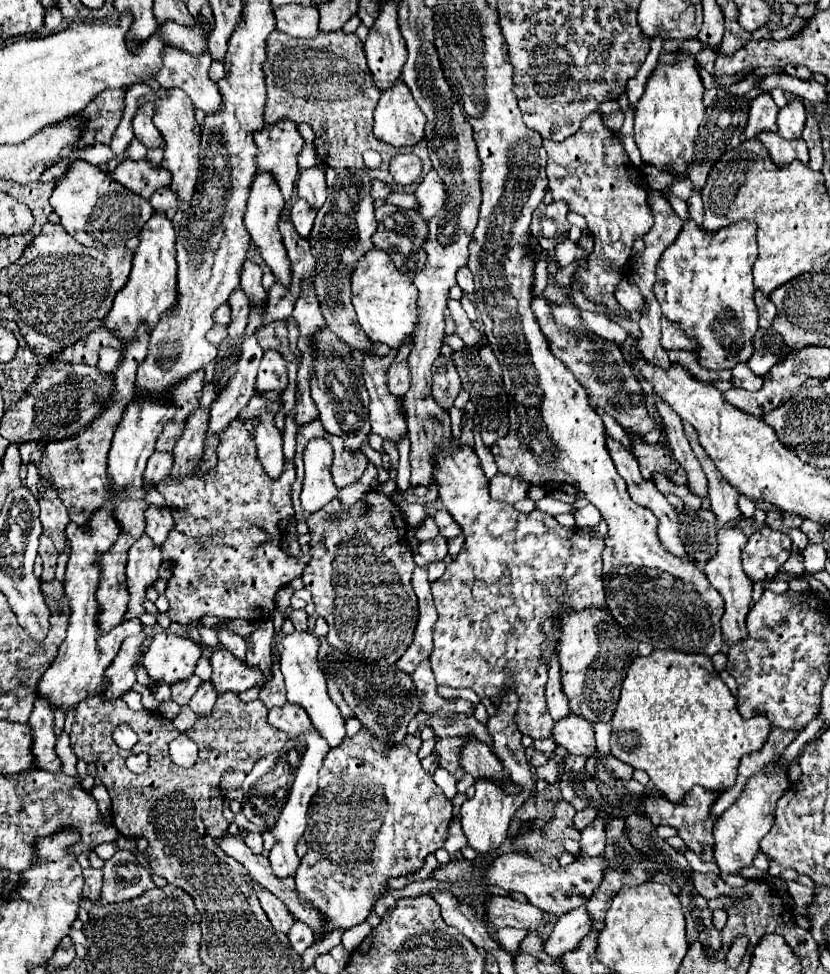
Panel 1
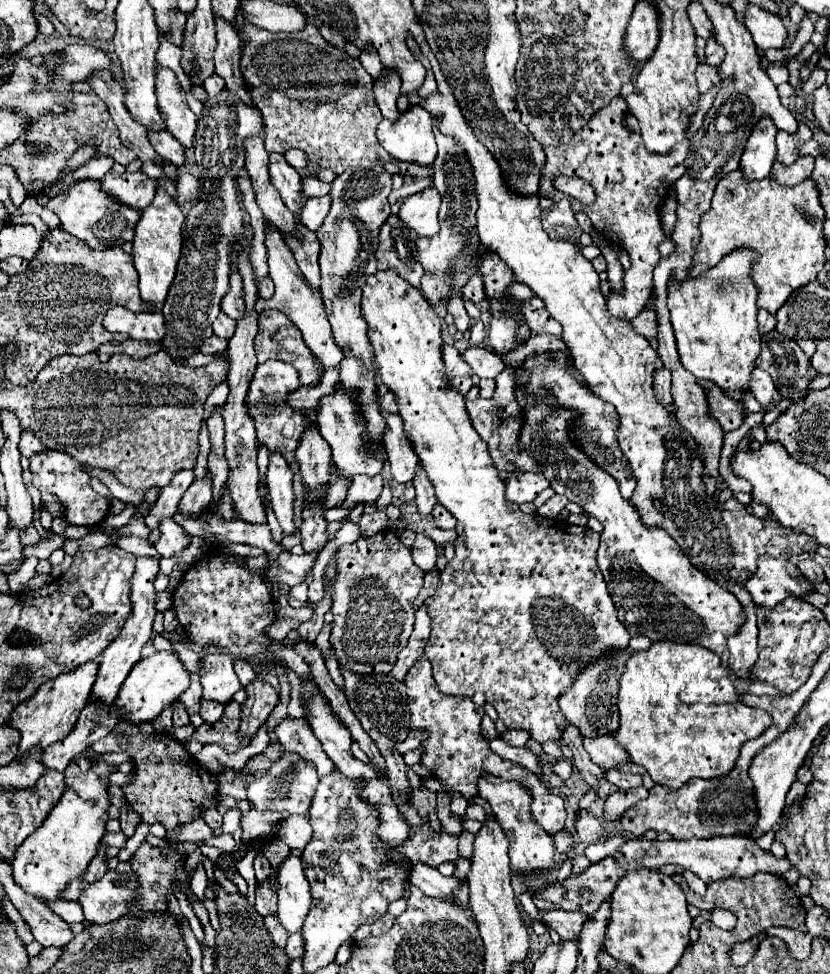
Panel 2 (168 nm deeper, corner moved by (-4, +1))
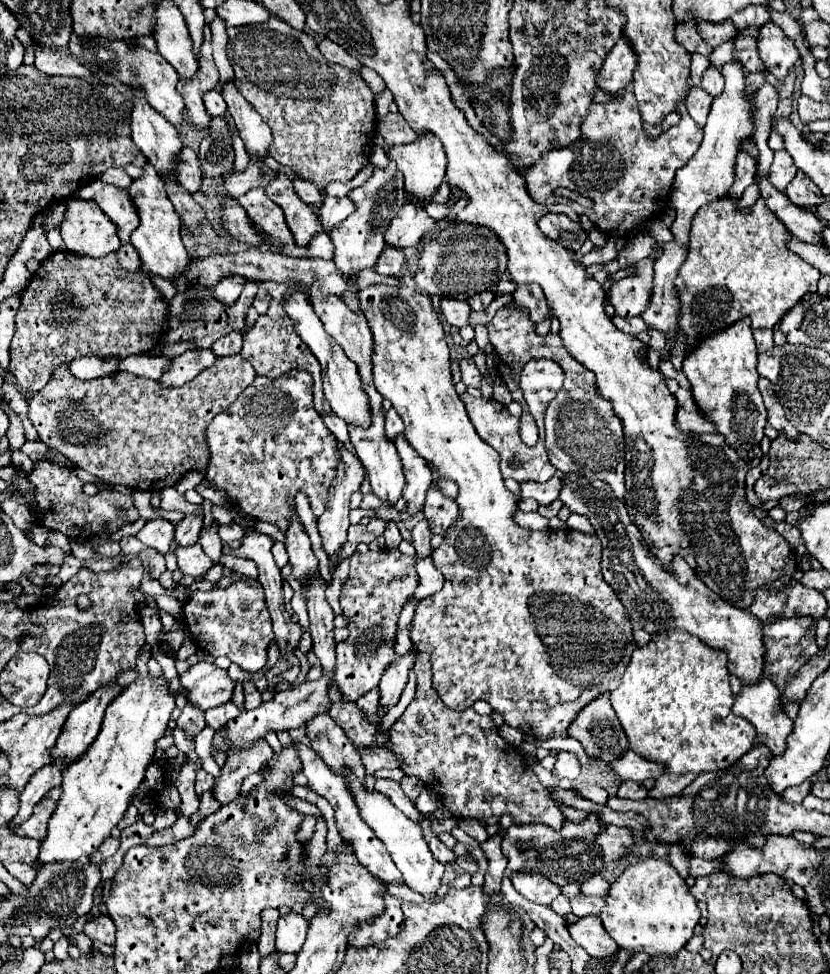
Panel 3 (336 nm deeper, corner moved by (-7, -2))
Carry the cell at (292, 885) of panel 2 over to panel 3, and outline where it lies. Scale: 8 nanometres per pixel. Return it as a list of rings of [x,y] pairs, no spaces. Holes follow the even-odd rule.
[[[287,913],[277,923],[277,949],[281,953],[297,953],[307,935],[307,919],[301,913]]]

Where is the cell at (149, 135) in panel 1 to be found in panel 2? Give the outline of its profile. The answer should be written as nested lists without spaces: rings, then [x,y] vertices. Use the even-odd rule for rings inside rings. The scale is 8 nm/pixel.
[[[152,132],[152,136],[148,136],[154,150],[166,158],[168,162],[172,162],[174,166],[182,166],[186,162],[186,156],[184,156],[184,146],[170,136],[170,132]]]

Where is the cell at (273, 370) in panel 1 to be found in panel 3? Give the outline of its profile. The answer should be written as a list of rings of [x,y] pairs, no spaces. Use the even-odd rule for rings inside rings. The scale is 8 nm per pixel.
[[[289,371],[277,379],[255,377],[251,387],[247,387],[231,407],[215,415],[215,419],[209,423],[207,443],[211,449],[207,481],[225,491],[231,503],[239,503],[245,515],[265,523],[273,523],[281,531],[285,531],[291,517],[289,505],[293,505],[297,491],[303,491],[309,497],[315,517],[325,511],[327,489],[335,477],[339,453],[335,447],[335,437],[313,407],[313,379],[307,371]]]

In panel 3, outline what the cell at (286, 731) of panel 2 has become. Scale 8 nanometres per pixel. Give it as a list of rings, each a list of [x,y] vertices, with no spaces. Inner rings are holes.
[[[291,743],[291,747],[297,751],[297,755],[299,755],[301,763],[303,763],[303,769],[301,769],[301,771],[303,771],[305,777],[309,779],[307,787],[313,789],[317,795],[325,797],[325,799],[333,805],[333,809],[335,809],[335,819],[337,819],[337,829],[339,829],[341,835],[347,835],[347,839],[351,841],[351,845],[353,845],[353,849],[355,849],[357,859],[359,859],[375,877],[383,879],[385,883],[403,883],[403,875],[399,875],[399,869],[393,865],[391,855],[387,853],[387,849],[383,847],[383,843],[373,835],[373,831],[363,823],[363,819],[361,819],[361,815],[359,815],[359,809],[357,809],[355,801],[353,801],[353,795],[347,791],[345,779],[339,777],[339,775],[335,775],[335,771],[331,771],[331,767],[327,767],[327,763],[323,763],[323,759],[321,759],[311,747],[307,747],[307,745],[303,745],[303,743],[299,743],[299,745],[297,745],[297,743]]]

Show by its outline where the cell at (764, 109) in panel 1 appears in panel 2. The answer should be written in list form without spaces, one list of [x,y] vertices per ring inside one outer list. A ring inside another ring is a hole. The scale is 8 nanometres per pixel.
[[[760,120],[744,148],[740,158],[740,170],[744,180],[762,180],[770,176],[774,158],[776,158],[776,128],[772,128],[770,120]]]

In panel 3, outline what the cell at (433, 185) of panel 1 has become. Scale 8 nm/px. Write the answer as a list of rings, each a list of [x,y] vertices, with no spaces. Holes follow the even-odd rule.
[[[405,203],[391,221],[385,241],[395,247],[417,247],[425,235],[437,231],[437,221],[427,215],[425,207],[417,203]]]

